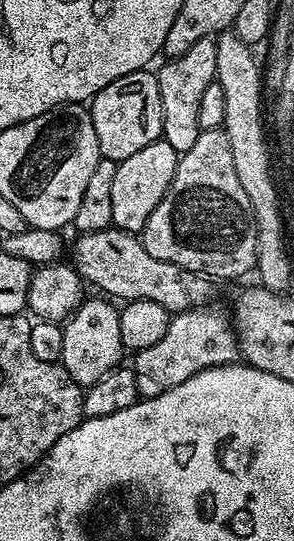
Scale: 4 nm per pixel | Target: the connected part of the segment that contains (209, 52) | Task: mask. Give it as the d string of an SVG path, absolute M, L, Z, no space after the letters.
M213 38L199 40L192 48L187 48L183 56L162 61L161 70L156 71L159 84L159 100L163 108L163 128L161 138L171 148L175 148L178 155L185 154L187 148L195 145L201 135L199 124L199 104L205 89L217 81L217 69L215 68L216 41Z

